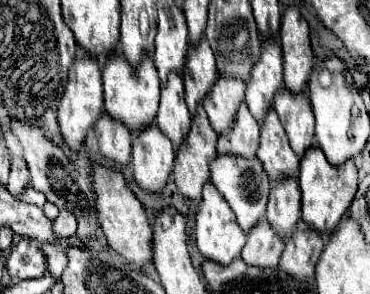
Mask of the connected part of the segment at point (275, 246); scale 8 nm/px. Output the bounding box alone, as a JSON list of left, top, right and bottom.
[241,221,285,269]

